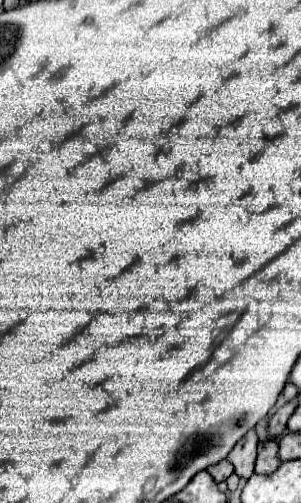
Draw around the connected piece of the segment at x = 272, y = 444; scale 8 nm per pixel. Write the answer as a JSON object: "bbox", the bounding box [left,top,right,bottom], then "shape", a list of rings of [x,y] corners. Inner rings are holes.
{"bbox":[256,441,278,475],"shape":[[[264,441],[258,445],[258,459],[256,459],[256,473],[270,475],[274,469],[278,469],[278,443],[276,441]]]}

